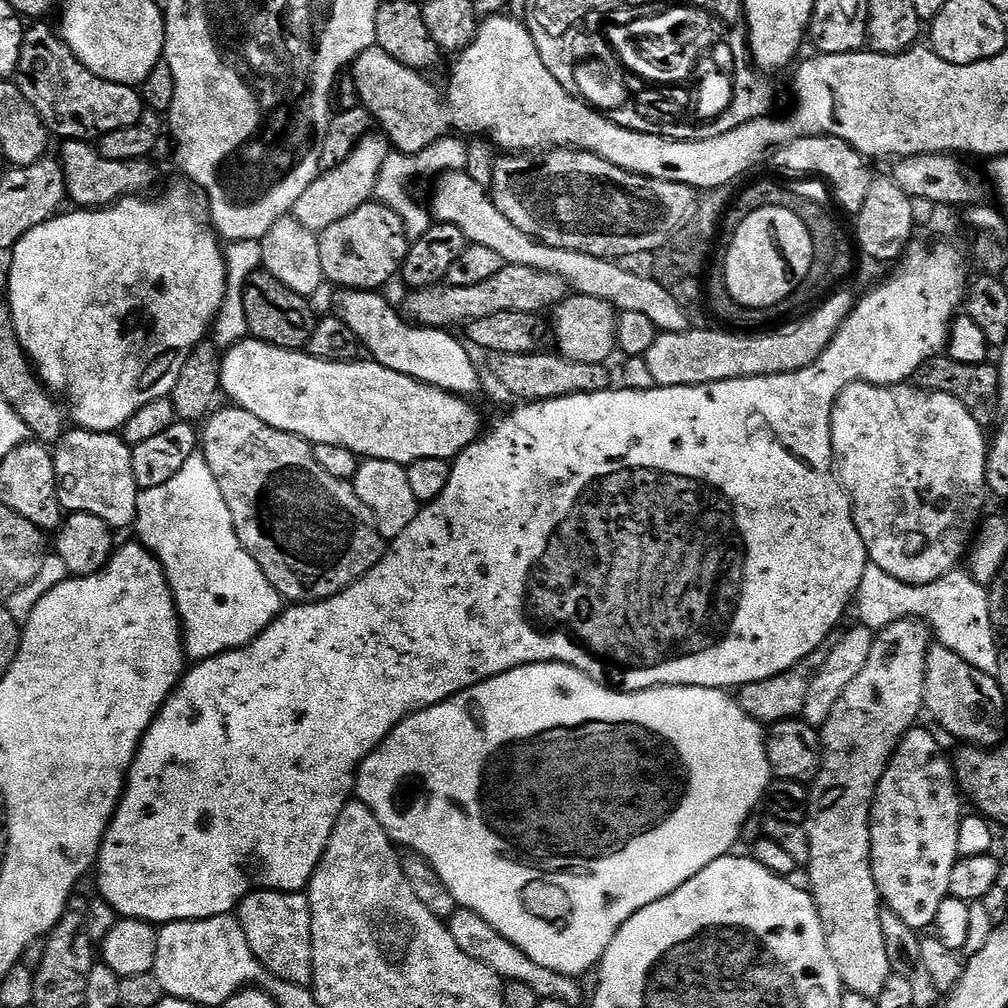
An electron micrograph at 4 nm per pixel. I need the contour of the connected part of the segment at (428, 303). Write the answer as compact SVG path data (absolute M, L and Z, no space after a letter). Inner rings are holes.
M505 264L494 278L486 278L486 282L478 282L478 286L450 286L446 282L435 284L433 288L417 288L407 293L402 312L411 323L426 328L455 329L455 324L466 326L478 318L488 318L490 314L503 312L543 313L543 308L551 309L567 297L568 287L560 275L548 271L534 270L533 267Z

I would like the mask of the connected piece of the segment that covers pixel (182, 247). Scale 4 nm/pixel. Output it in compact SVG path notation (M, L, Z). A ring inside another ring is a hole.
M176 184L173 188L165 190L161 200L148 199L152 198L145 198L143 195L127 196L126 199L117 200L107 208L71 210L72 212L68 213L65 211L34 226L34 230L26 233L10 250L12 265L8 268L6 305L12 313L16 336L25 355L34 365L35 374L41 384L66 405L71 423L77 428L85 428L91 432L116 432L133 414L142 410L146 402L154 402L154 398L163 396L171 397L172 387L178 382L178 374L182 374L182 366L186 366L186 358L190 358L192 349L197 348L201 340L209 335L227 292L224 248L217 233L210 227L209 221L205 217L205 221L200 217L201 205L198 200L196 205L191 190L184 184Z

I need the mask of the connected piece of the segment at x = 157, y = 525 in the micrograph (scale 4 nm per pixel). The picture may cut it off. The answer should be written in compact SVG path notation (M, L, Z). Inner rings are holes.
M203 455L186 458L170 482L143 489L137 495L134 532L140 535L137 536L139 543L164 568L180 616L184 650L189 661L205 660L232 648L246 646L280 615L282 597L274 586L270 586L266 574L262 574L255 556L241 548L226 498L222 498L222 490L218 490L218 482L214 482L214 474L210 474L210 466Z

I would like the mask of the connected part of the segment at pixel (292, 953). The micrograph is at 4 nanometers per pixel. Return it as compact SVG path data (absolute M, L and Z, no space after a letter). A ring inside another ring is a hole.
M253 890L240 901L238 919L250 950L267 972L286 982L311 985L312 911L304 892Z

